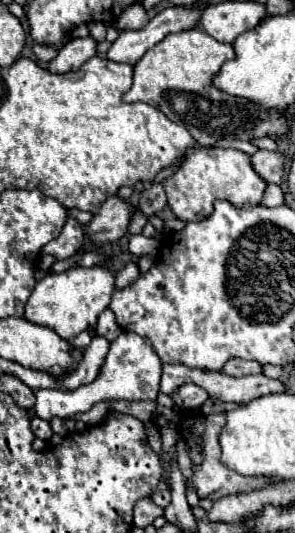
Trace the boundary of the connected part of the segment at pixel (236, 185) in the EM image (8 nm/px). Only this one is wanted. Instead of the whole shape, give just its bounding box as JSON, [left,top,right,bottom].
[163,148,265,222]

